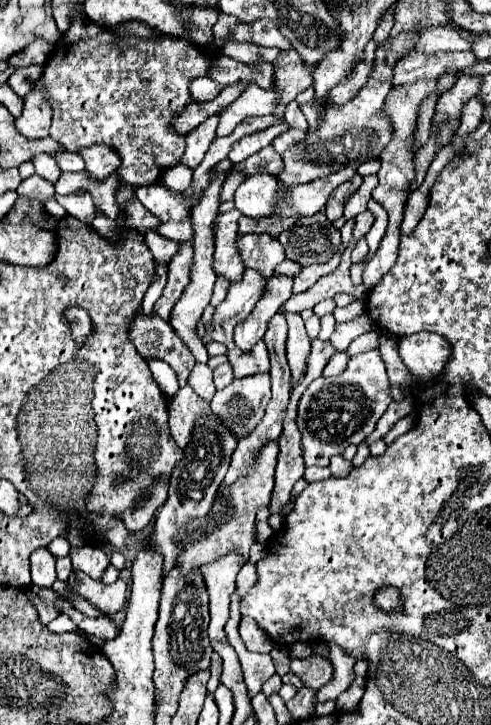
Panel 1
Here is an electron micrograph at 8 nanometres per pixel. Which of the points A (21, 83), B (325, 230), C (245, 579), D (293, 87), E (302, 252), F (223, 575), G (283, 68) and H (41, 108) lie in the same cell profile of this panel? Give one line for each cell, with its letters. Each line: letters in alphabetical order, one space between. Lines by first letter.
A
B E
C
D G
F
H

